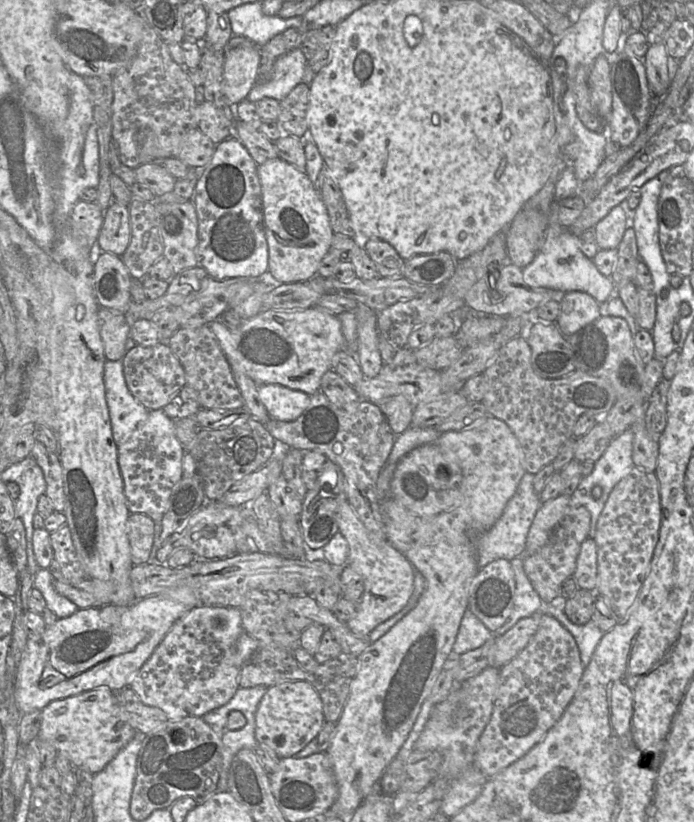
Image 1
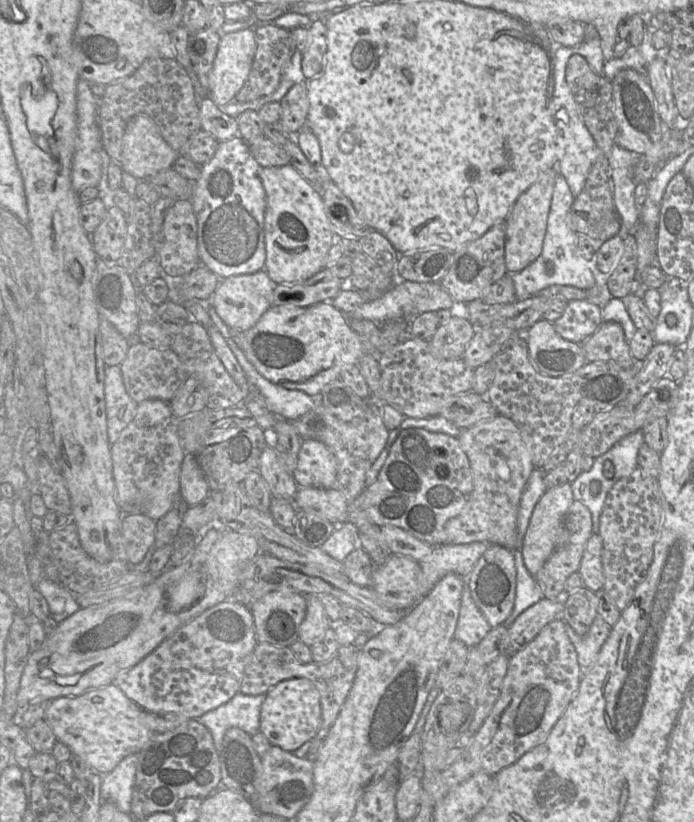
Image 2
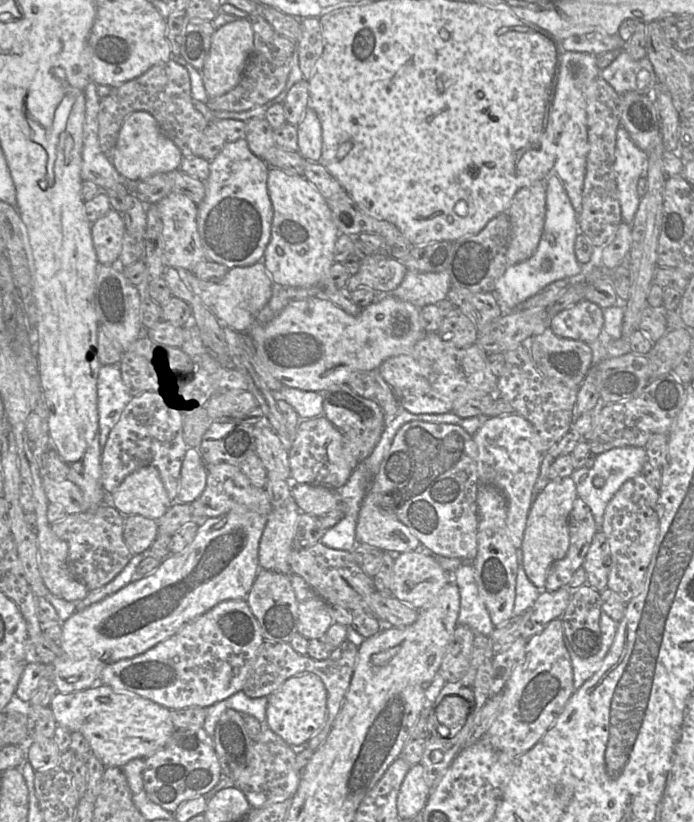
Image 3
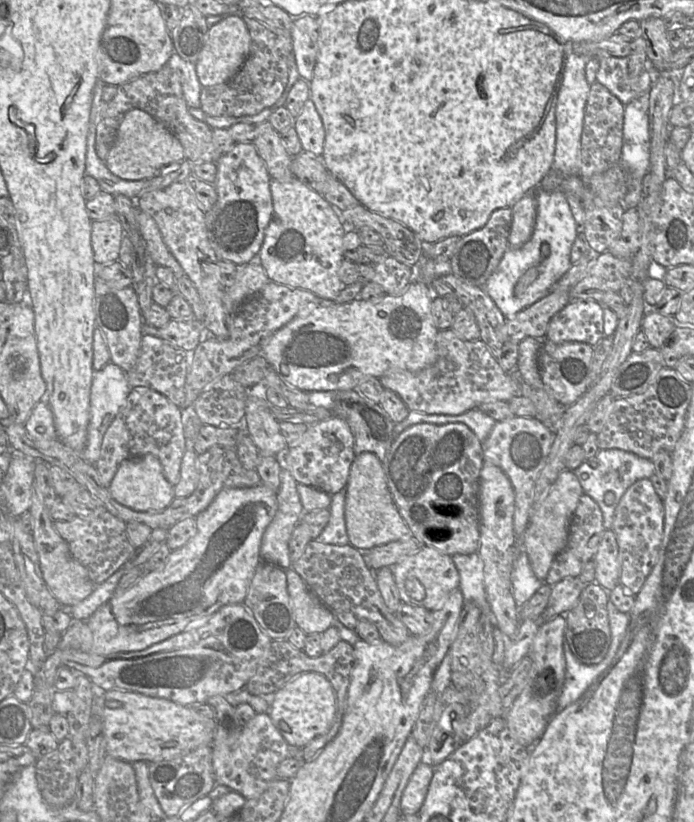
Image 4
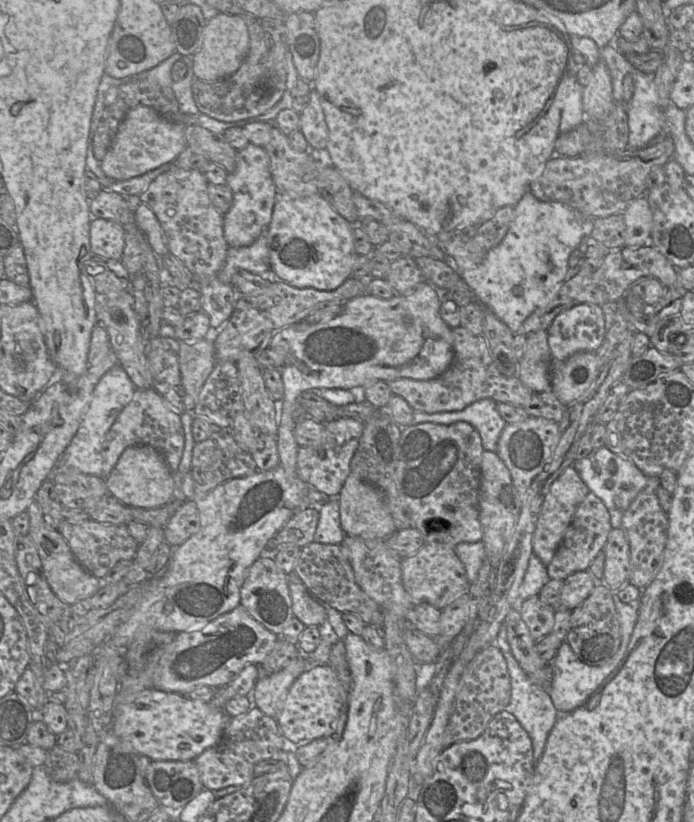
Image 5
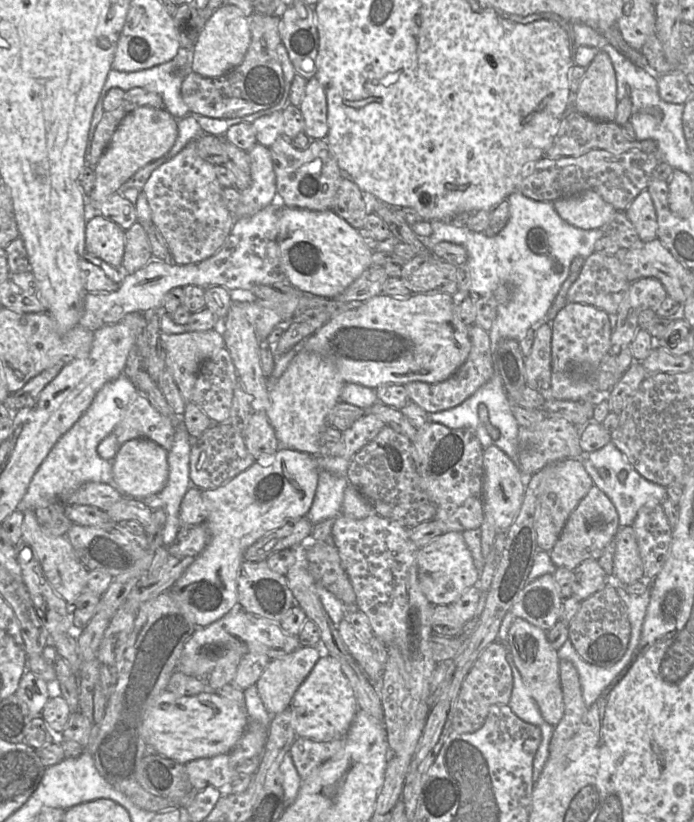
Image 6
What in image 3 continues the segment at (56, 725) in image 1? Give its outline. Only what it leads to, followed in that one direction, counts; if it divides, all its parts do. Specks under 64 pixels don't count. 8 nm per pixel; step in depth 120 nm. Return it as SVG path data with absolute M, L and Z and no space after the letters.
M103 683L98 688L57 692L49 706L57 724L82 733L105 767L122 768L134 758L151 756L167 744L175 731L168 708L132 691L115 690Z

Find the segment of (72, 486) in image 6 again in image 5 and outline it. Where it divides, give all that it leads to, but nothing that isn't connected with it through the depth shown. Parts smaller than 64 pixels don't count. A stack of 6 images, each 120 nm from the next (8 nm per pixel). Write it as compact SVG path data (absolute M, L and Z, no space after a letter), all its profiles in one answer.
M116 365L107 371L95 386L91 402L79 428L62 454L57 467L69 467L87 475L102 476L102 444L118 415L131 401L136 387L125 370Z

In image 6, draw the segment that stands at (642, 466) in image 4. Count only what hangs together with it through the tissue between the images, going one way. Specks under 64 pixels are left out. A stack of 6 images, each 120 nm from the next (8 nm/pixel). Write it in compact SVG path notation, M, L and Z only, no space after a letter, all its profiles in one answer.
M611 441L601 449L583 454L578 459L582 461L593 485L602 490L614 504L620 527L632 526L641 508L661 505L663 500L668 499L666 487L652 483L642 477Z

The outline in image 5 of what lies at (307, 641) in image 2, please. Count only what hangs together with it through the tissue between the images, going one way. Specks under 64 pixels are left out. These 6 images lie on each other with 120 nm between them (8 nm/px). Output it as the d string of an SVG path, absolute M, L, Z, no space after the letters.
M293 572L287 574L288 587L292 600L292 611L306 627L322 628L327 624L327 612L324 605L315 599L299 577Z

